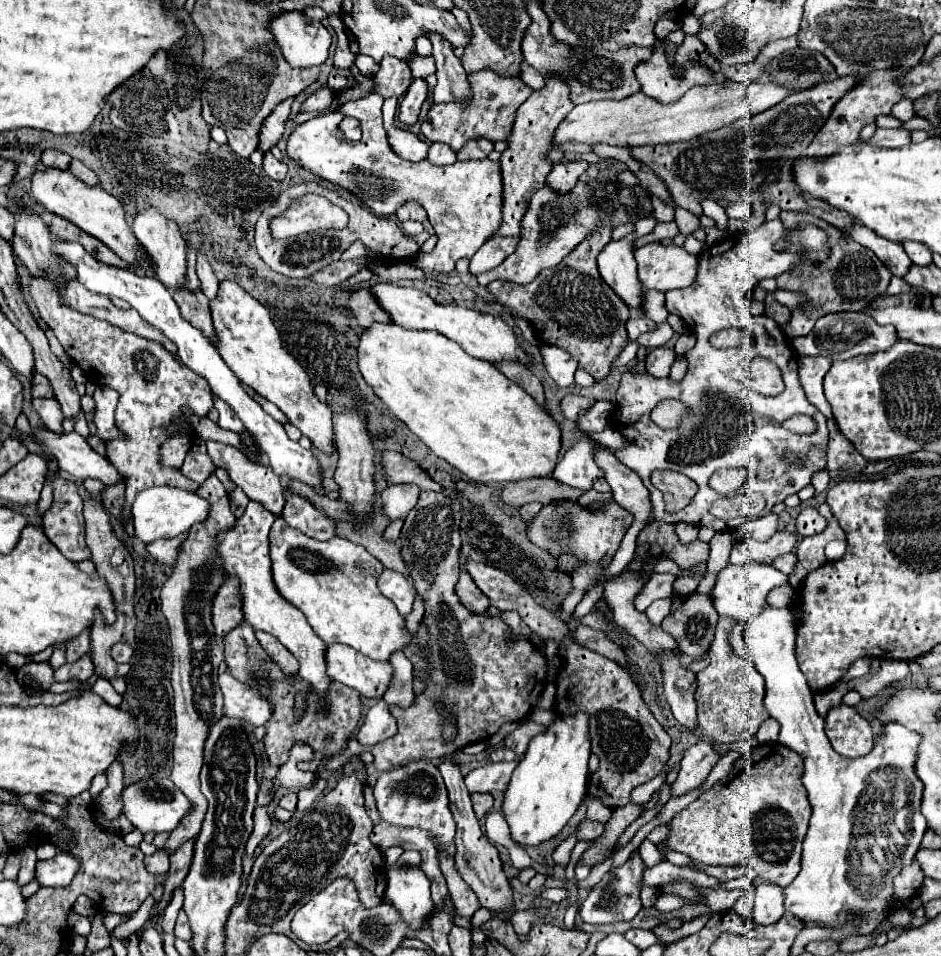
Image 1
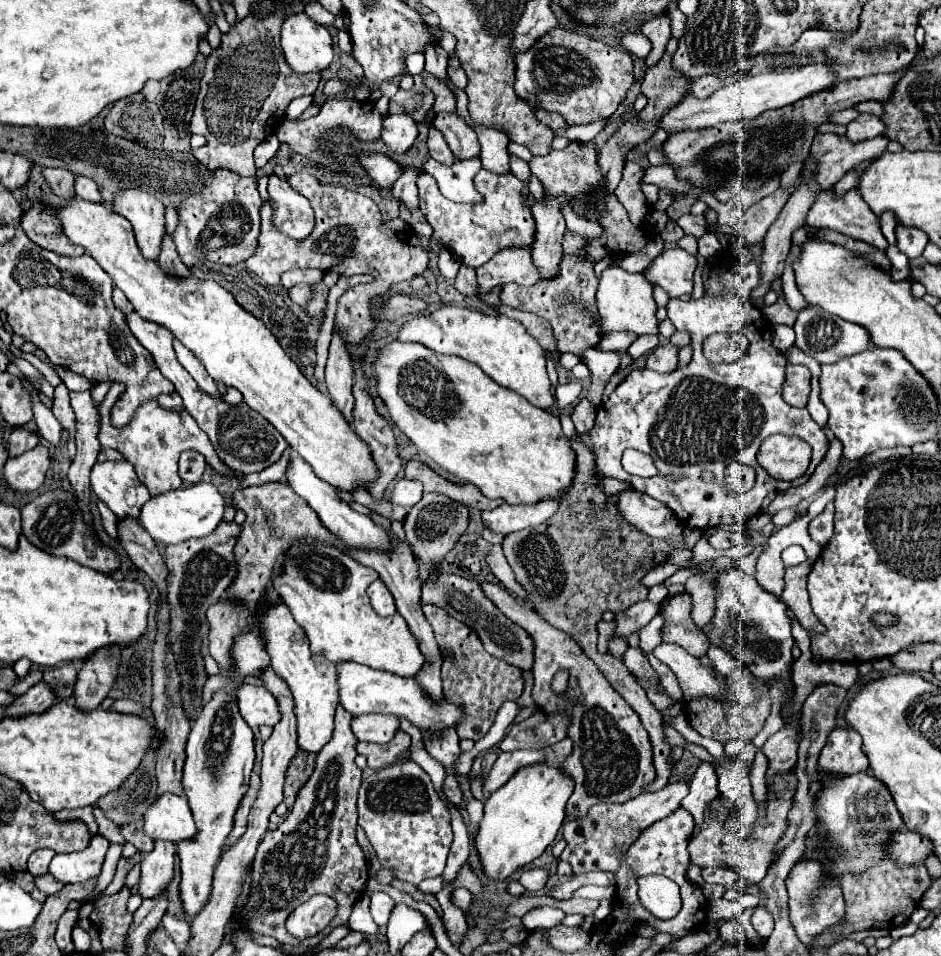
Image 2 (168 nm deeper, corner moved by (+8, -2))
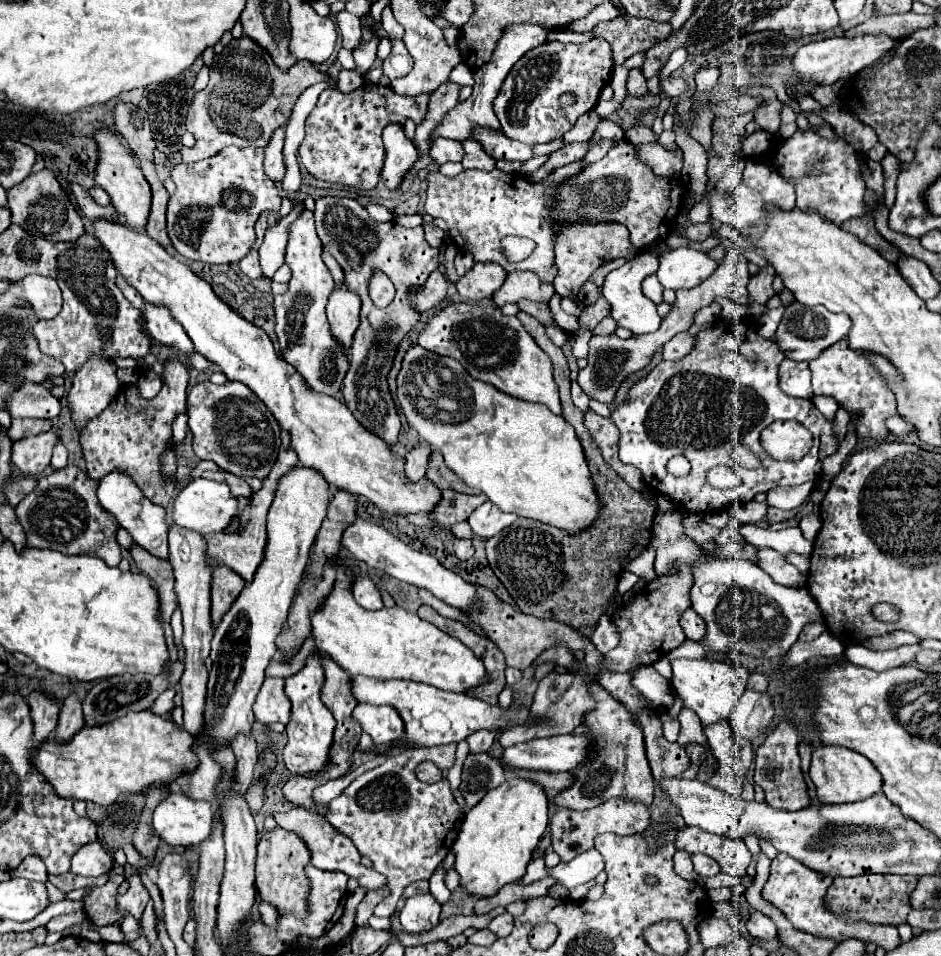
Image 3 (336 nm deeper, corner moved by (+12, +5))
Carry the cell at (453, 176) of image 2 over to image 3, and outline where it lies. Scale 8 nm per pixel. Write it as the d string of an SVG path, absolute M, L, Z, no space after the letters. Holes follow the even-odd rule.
M445 162L445 164L439 166L439 172L443 176L447 176L447 178L453 178L453 176L457 176L457 174L463 172L463 164L461 162Z

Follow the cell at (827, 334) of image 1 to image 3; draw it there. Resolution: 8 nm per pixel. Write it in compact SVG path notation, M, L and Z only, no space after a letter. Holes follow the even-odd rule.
M795 302L785 310L785 316L781 318L775 338L787 358L801 362L821 356L831 344L847 338L849 330L851 330L851 320L845 314L833 314L825 306L805 306Z

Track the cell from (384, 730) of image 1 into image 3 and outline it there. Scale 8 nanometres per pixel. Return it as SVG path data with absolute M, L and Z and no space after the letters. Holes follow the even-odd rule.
M357 704L357 708L353 710L353 718L359 722L361 730L367 732L379 746L395 742L403 732L401 716L393 706Z

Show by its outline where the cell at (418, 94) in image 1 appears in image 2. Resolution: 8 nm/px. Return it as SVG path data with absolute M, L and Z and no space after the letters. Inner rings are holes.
M387 115L381 139L393 153L405 153L413 147L417 133L417 123L409 115Z

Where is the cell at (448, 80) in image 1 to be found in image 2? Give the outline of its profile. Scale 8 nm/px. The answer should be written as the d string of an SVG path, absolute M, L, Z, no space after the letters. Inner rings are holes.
M437 113L433 127L439 129L453 151L457 159L479 159L479 141L473 129L465 125L465 121L459 115L449 115L449 113Z

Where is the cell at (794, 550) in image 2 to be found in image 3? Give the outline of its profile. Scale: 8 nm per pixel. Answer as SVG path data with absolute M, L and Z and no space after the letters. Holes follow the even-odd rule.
M789 552L789 554L785 554L785 560L787 560L789 564L793 564L801 574L807 574L807 570L809 570L809 556Z

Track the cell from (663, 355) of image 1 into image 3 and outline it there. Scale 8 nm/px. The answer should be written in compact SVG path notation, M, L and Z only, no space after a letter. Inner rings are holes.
M681 332L663 344L663 360L681 360L693 348L693 336Z

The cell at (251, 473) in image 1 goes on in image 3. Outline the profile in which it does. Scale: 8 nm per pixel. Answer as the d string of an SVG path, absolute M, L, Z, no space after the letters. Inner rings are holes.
M171 358L165 362L163 388L155 398L151 398L151 400L143 398L137 384L121 386L117 396L111 400L109 408L105 408L105 412L101 412L101 416L97 416L97 420L91 420L87 430L81 434L81 448L83 448L85 462L87 462L87 472L93 480L109 474L109 470L125 470L133 476L133 480L139 484L139 488L145 492L145 496L153 504L159 504L163 508L169 506L173 492L175 492L175 478L161 474L161 456L171 448L171 424L173 424L173 420L179 414L185 414L185 410L187 410L187 406L185 406L187 380L189 380L187 364L179 362L177 358Z

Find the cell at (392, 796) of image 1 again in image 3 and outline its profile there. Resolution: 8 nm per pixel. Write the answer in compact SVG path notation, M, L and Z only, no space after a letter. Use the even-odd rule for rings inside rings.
M413 748L391 756L385 764L359 776L329 804L327 820L355 842L361 856L367 856L377 872L387 876L391 894L375 906L378 917L390 917L395 912L407 884L431 878L439 862L447 856L449 844L461 824L461 808L449 790L449 782L425 784L415 776L423 760L429 760L429 748Z

